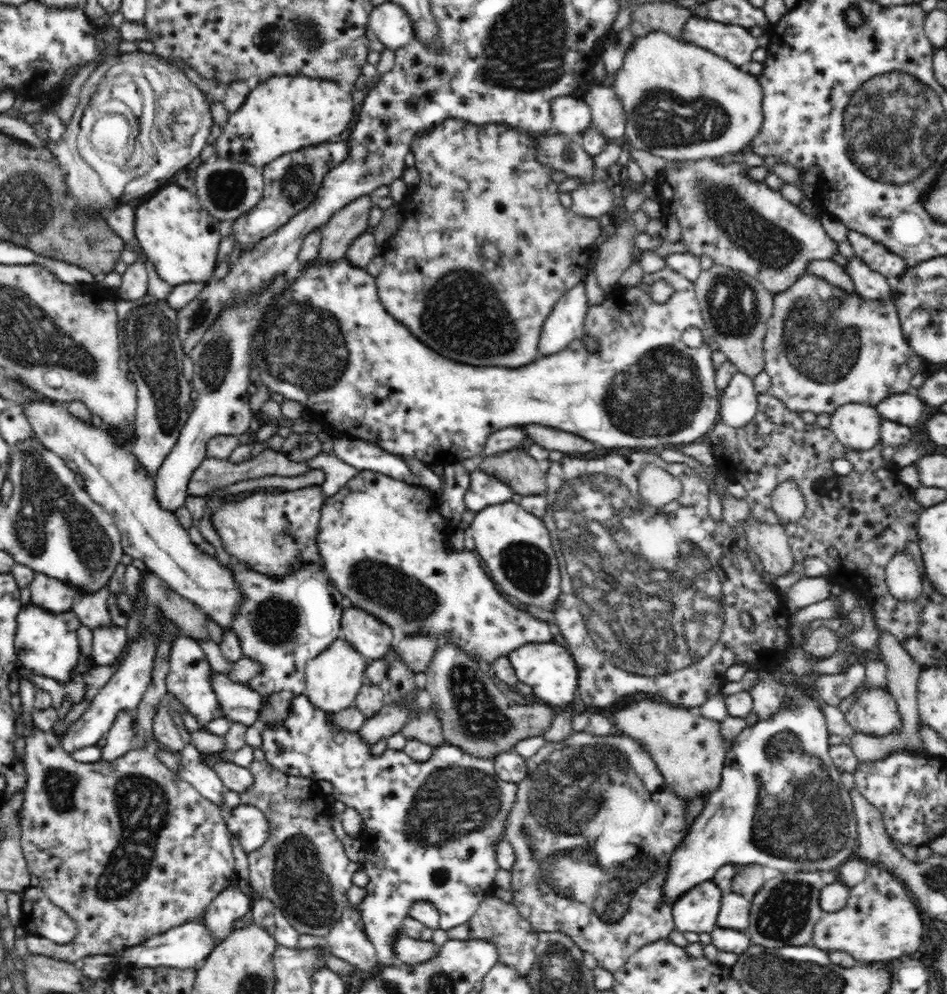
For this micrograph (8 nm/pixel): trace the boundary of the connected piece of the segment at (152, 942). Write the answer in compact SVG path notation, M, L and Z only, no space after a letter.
M200 916L193 921L182 924L182 926L168 930L165 934L154 936L152 939L144 941L142 945L130 947L116 953L114 965L117 967L132 965L138 968L170 968L180 970L192 968L193 966L193 968L199 969L204 966L207 956L216 946L213 934L205 926L204 919Z

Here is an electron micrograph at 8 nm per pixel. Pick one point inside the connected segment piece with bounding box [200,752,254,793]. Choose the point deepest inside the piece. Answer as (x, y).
(234, 777)

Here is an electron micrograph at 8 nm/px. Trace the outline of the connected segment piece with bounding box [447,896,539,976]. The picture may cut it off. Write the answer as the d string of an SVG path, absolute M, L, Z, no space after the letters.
M488 896L474 917L447 932L451 940L489 940L498 951L498 962L514 967L522 976L533 970L538 945L538 932L532 928L513 903L504 902L495 896Z

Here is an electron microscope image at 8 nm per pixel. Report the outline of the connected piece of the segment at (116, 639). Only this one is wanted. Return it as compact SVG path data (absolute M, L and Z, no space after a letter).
M112 623L109 627L98 627L92 631L91 658L98 666L114 666L117 658L124 654L127 644L125 627Z

